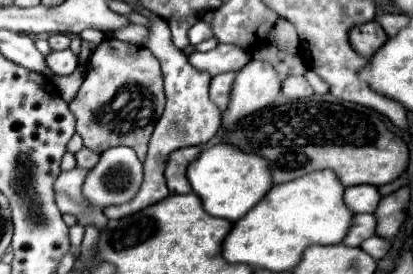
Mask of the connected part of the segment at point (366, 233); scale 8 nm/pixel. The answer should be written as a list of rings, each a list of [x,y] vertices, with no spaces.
[[[355,214],[351,230],[345,236],[343,244],[345,246],[361,246],[361,242],[365,238],[375,234],[375,228],[377,228],[377,218],[373,218],[373,214]]]

